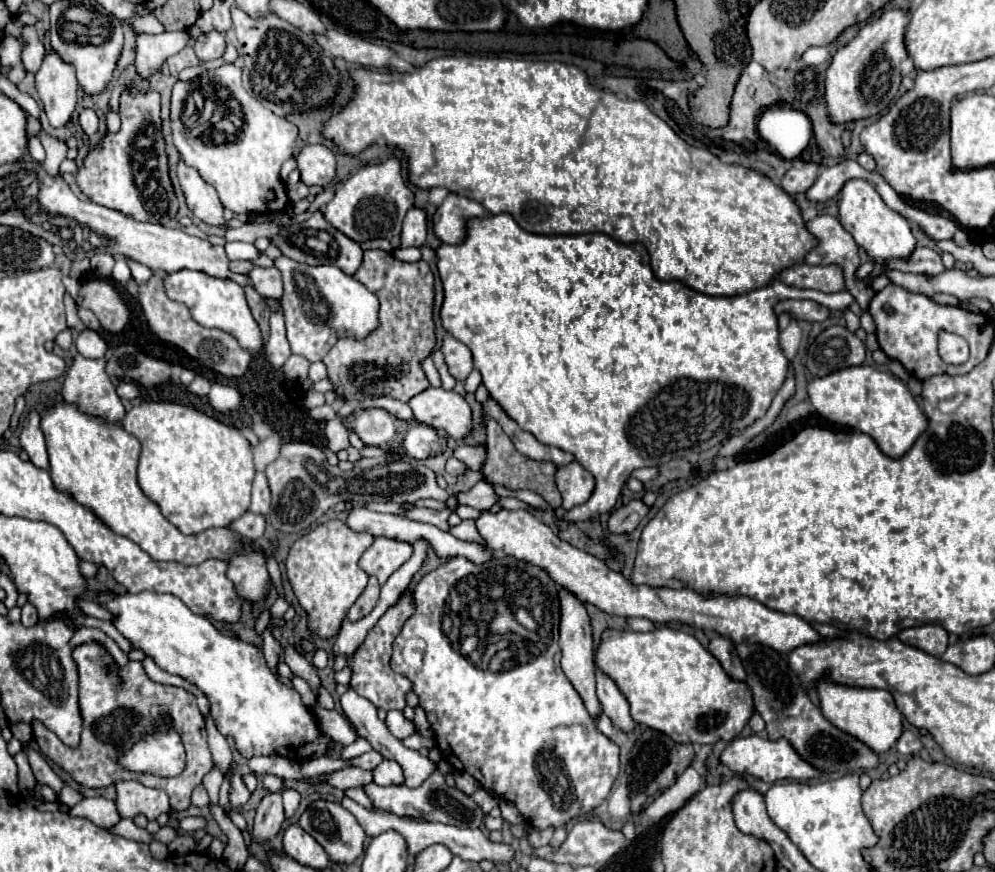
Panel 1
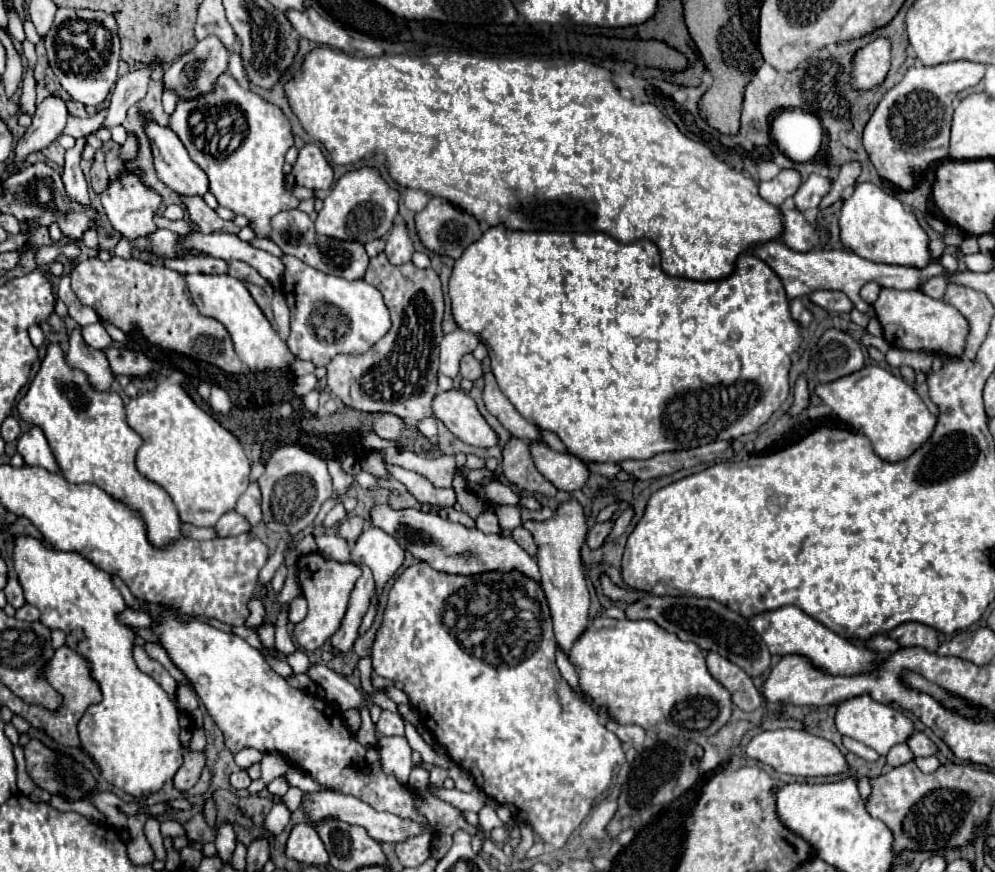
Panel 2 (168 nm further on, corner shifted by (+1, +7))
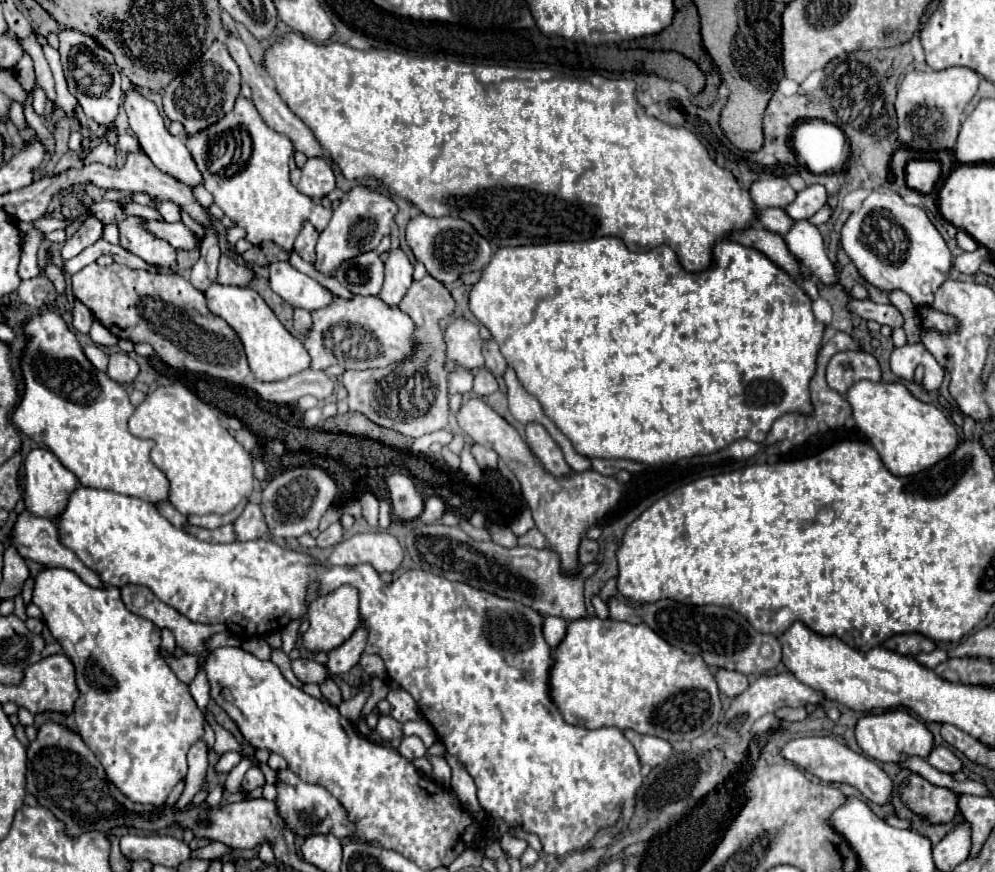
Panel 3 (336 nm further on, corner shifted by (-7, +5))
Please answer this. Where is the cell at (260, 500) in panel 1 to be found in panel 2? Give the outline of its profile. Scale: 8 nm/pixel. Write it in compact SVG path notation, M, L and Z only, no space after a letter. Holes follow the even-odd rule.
M257 482L249 484L247 492L237 500L237 506L235 506L235 512L241 514L251 526L257 526L261 522L261 492L259 492L259 486Z

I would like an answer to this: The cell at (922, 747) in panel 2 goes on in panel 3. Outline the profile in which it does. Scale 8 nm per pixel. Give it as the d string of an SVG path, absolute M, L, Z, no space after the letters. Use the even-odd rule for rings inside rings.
M935 746L935 748L931 750L931 754L927 756L927 762L929 762L931 766L935 766L937 770L949 772L949 774L961 770L961 760L959 760L949 748L945 748L945 746Z

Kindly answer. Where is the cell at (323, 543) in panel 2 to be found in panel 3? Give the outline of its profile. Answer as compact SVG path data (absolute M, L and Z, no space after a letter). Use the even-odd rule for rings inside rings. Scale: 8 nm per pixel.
M359 624L359 628L353 632L351 638L347 638L341 646L329 652L329 660L327 660L329 674L349 672L359 662L365 650L365 644L367 644L367 628L365 624Z

